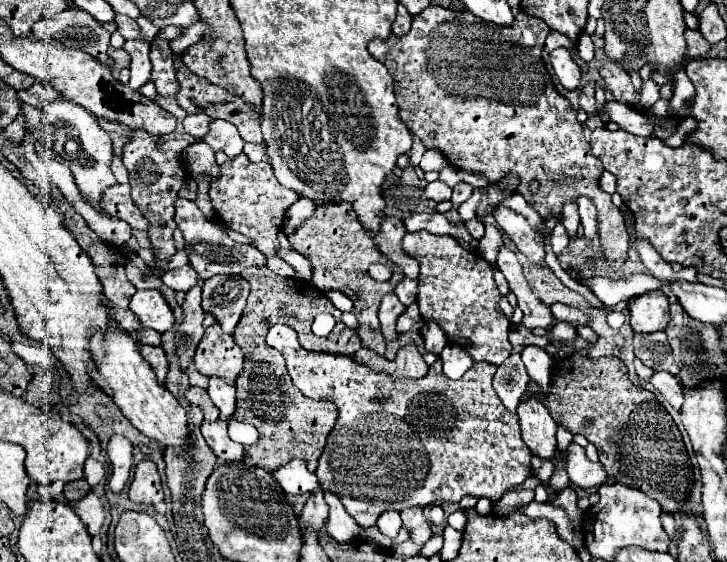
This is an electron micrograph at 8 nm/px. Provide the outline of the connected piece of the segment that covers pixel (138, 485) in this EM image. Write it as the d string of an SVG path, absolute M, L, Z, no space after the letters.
M142 461L134 467L134 477L128 495L134 503L140 505L158 505L164 501L160 473L152 461Z

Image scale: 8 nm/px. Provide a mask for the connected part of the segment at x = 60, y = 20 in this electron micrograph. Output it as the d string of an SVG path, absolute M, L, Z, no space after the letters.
M66 9L50 19L38 21L32 35L36 39L60 39L68 47L90 53L104 65L114 65L114 59L108 55L110 33L82 9Z

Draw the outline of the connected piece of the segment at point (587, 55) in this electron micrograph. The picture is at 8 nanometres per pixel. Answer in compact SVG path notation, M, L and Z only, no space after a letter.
M582 33L582 35L580 35L580 45L578 45L578 49L580 49L580 57L582 57L584 61L590 61L590 59L594 57L594 45L592 45L592 39L590 39L588 33Z

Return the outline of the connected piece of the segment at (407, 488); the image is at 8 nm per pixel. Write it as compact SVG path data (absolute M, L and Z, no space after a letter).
M272 325L266 341L284 355L292 383L306 397L328 399L338 407L338 421L320 455L316 477L324 491L340 497L358 525L374 525L380 513L388 509L404 511L408 507L426 507L444 501L458 503L464 495L498 501L508 489L524 483L532 475L530 449L520 437L518 417L504 409L500 397L496 397L492 389L496 365L474 363L462 379L452 381L442 373L442 363L438 359L422 379L392 381L388 373L368 369L368 365L354 361L354 357L306 351L298 343L296 331L288 325Z

